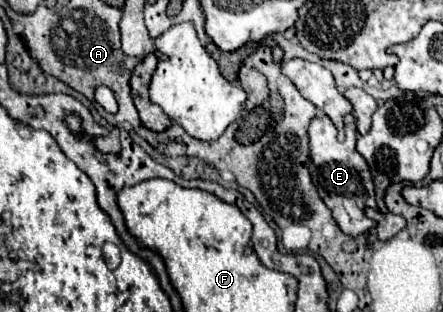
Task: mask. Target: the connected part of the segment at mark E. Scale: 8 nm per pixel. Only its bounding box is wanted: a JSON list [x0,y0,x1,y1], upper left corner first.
[308,114,376,236]

